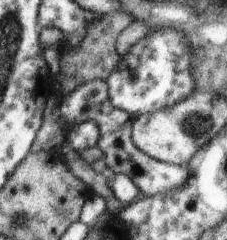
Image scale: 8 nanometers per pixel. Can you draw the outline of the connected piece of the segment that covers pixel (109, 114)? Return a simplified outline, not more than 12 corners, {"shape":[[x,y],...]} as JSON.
{"shape":[[93,79],[57,99],[60,124],[94,120],[107,172],[132,177],[143,197],[188,181],[186,166],[147,156],[130,112]]}

